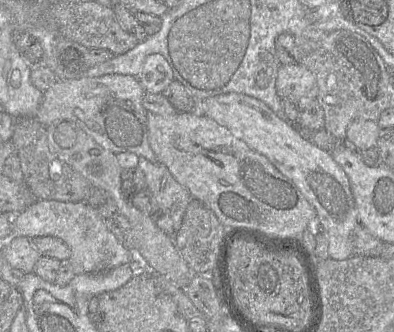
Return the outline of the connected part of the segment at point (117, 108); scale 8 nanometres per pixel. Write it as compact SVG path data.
M131 75L58 79L43 92L43 100L34 118L45 126L58 119L72 120L104 149L114 154L134 153L157 163L148 139L148 112L142 104L145 93L138 78Z

